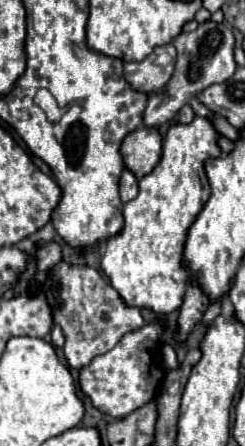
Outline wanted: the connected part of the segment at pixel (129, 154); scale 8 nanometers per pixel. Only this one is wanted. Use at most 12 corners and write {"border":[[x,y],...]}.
{"border":[[137,128],[121,142],[125,166],[141,180],[161,158],[157,128]]}

